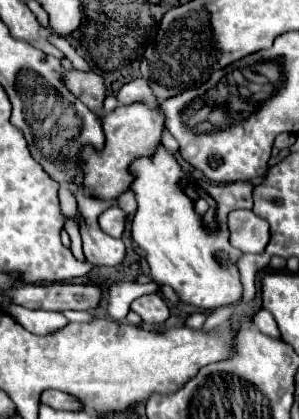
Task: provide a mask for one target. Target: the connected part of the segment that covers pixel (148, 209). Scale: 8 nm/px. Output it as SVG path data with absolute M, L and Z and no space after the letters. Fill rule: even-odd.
M163 143L155 147L155 153L147 157L137 157L129 165L129 173L135 177L131 183L131 191L135 193L137 201L137 211L133 215L133 239L145 249L147 253L147 263L151 267L151 275L147 281L155 281L159 285L171 285L177 295L181 297L183 303L189 303L199 309L217 309L229 303L235 303L241 299L241 281L239 281L239 271L235 267L237 259L241 257L239 249L233 249L229 243L229 231L227 231L227 215L233 209L251 209L251 185L249 183L229 183L229 185L215 185L215 183L205 183L203 179L185 179L187 173L179 167L177 159L169 149L165 149ZM201 195L209 195L215 199L215 227L207 229L203 223L203 215L197 213L195 201Z

